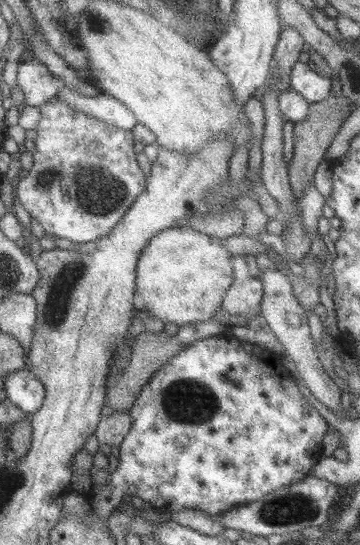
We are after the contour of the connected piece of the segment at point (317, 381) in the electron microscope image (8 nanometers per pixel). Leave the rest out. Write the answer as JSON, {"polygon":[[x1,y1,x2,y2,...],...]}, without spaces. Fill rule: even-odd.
{"polygon":[[267,269,263,271,262,281,264,295,261,299,262,311,260,314,265,318,267,324,275,332,277,339,285,347,285,357,287,360,295,362,306,387,309,388,315,399,328,409,333,410,338,417,343,417,341,412,342,390,325,373,325,369,323,369,319,362,318,353,314,349,314,342,311,337,311,329,309,329,307,313,301,308,297,297,294,295,292,282,279,269]]}

